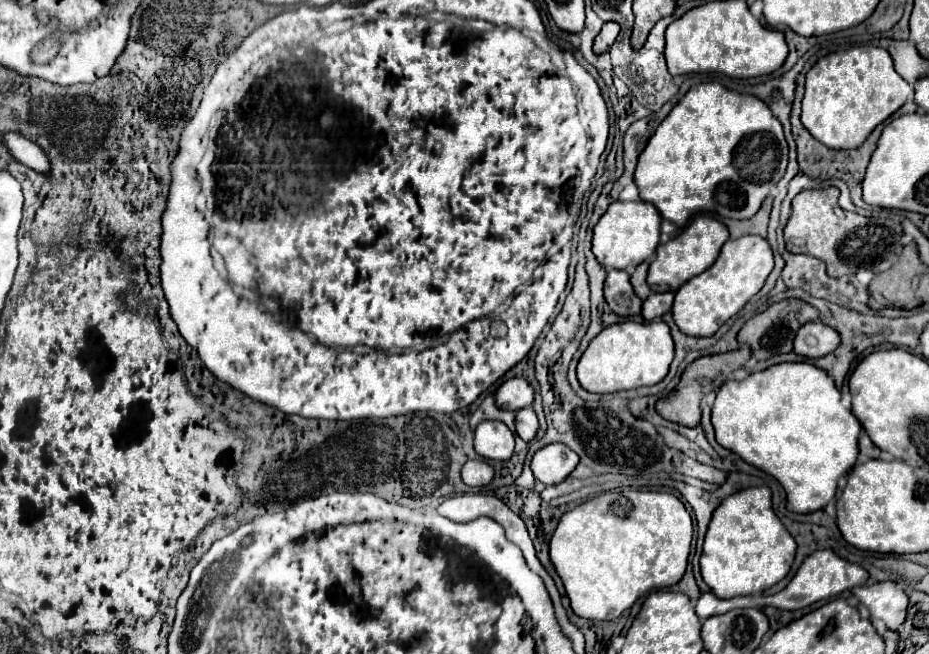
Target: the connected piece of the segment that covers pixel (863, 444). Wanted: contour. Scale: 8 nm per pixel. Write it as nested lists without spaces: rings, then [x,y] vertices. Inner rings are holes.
[[[861,431],[861,435],[859,435],[859,451],[861,451],[863,455],[871,457],[871,459],[877,459],[879,453],[881,453],[881,451],[873,445],[873,441],[869,439],[869,435],[867,435],[865,431]]]

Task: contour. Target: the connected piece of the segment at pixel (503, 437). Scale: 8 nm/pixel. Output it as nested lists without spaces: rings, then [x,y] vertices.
[[[483,421],[475,429],[475,451],[491,461],[507,461],[513,455],[515,437],[501,421]]]

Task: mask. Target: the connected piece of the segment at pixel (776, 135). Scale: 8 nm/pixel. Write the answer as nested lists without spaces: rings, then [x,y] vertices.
[[[721,83],[693,85],[683,99],[651,135],[651,143],[639,155],[635,169],[635,183],[639,197],[653,203],[663,219],[685,227],[695,213],[711,213],[723,219],[749,219],[753,217],[771,185],[775,185],[787,169],[787,141],[781,123],[771,115],[771,109],[753,95],[743,95],[725,89]]]

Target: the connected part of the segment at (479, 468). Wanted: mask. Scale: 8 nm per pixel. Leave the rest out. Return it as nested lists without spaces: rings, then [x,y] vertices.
[[[467,461],[461,469],[461,479],[469,487],[483,487],[491,483],[493,469],[485,461]]]

